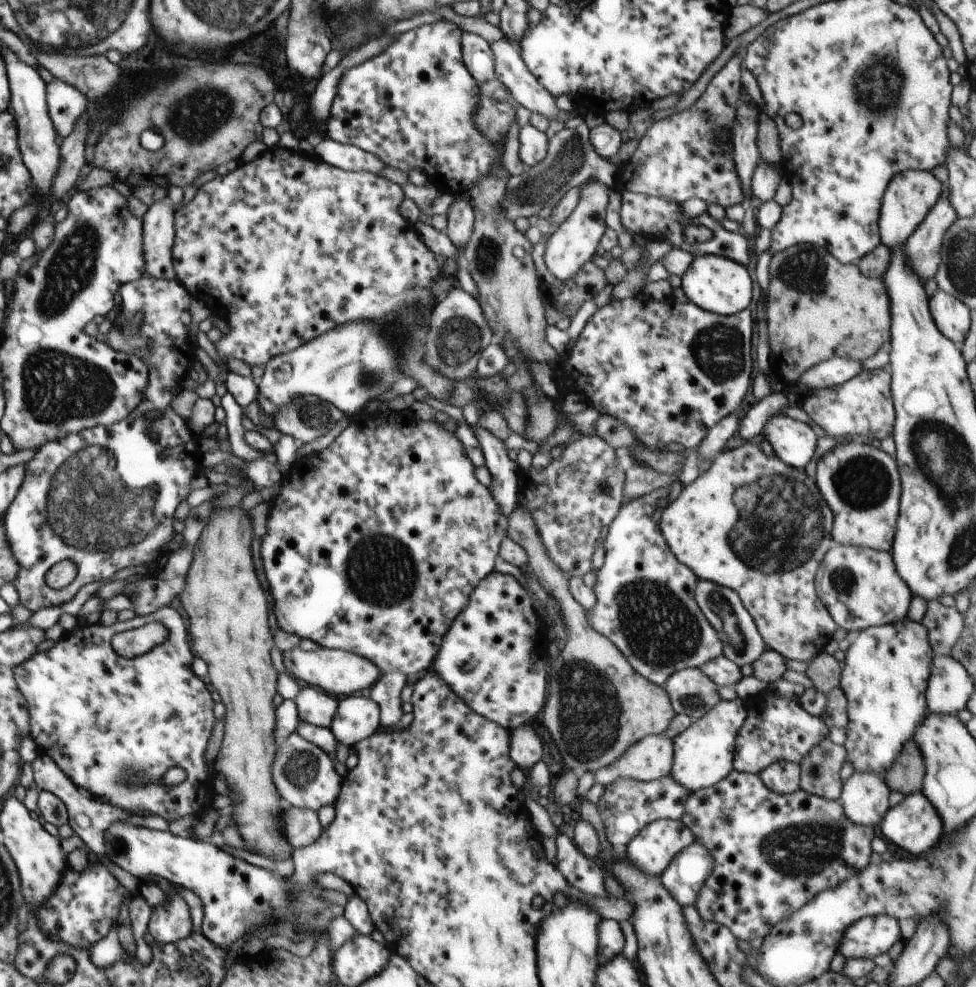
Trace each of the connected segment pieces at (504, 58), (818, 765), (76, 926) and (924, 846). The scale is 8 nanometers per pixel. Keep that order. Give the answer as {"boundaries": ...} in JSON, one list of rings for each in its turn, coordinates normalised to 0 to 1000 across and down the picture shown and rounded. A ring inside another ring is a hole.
{"boundaries":[[[[520,40],[506,42],[503,45],[505,58],[507,61],[507,79],[510,80],[529,100],[529,103],[545,114],[553,114],[563,120],[563,123],[568,120],[573,120],[580,124],[588,113],[592,116],[600,116],[600,109],[590,109],[589,112],[582,114],[574,112],[570,108],[570,99],[568,99],[558,89],[554,83],[540,70],[539,64],[535,61],[533,49],[530,45],[526,45]]],[[[849,747],[843,748],[818,776],[821,780],[819,798],[828,804],[859,812],[864,792],[861,778],[868,770],[865,755],[858,755]]],[[[101,872],[96,876],[91,875],[83,884],[70,878],[55,906],[38,922],[38,931],[51,951],[91,963],[113,944],[115,936],[120,933],[127,909],[135,911],[136,907]]],[[[943,800],[928,805],[927,809],[906,826],[900,839],[900,845],[910,853],[926,859],[936,867],[949,865],[966,847],[966,833],[957,816]]]]}

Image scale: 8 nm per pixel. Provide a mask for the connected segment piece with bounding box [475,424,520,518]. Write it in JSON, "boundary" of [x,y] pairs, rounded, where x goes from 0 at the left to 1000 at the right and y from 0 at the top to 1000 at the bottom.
{"boundary":[[[491,430],[487,436],[487,442],[496,460],[498,474],[503,480],[501,496],[514,521],[520,525],[527,516],[532,514],[531,470],[523,466],[513,446],[506,443],[500,436],[496,436]]]}

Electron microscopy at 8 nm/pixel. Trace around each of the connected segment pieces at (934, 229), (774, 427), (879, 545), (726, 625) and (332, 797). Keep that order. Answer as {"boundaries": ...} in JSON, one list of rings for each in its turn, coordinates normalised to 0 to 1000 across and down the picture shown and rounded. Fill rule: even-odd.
{"boundaries":[[[[967,189],[960,206],[927,245],[927,260],[945,286],[958,280],[964,266],[967,238],[981,221],[972,193]]],[[[800,417],[787,425],[781,444],[789,448],[795,463],[822,480],[825,479],[824,473],[836,458],[838,445],[830,430]]],[[[859,445],[857,448],[858,451],[848,456],[837,468],[834,483],[843,507],[847,509],[853,519],[855,530],[851,542],[855,549],[875,553],[885,552],[895,557],[913,559],[921,524],[923,502],[922,482],[920,482],[917,463],[887,449],[867,449],[860,448]]],[[[721,587],[714,588],[711,602],[717,618],[742,651],[741,665],[746,666],[757,676],[763,673],[770,674],[773,670],[776,670],[786,655],[777,640],[773,627],[762,616],[758,603],[753,598]]],[[[301,742],[284,755],[281,774],[278,776],[281,796],[285,804],[298,817],[326,823],[331,817],[341,816],[348,804],[351,787],[346,785],[340,773],[342,768],[322,753]]]]}

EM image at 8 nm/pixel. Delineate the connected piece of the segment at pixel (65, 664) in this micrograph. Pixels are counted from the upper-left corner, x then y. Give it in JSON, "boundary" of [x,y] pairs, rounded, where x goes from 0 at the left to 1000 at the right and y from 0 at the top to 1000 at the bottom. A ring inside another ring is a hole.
{"boundary":[[[174,613],[163,616],[160,621],[143,625],[139,624],[134,628],[127,630],[119,629],[114,634],[108,635],[103,633],[97,626],[90,628],[88,632],[79,632],[73,639],[68,640],[64,647],[57,650],[57,653],[49,660],[35,662],[29,669],[22,671],[14,676],[14,687],[16,688],[19,700],[28,709],[28,717],[30,719],[31,745],[39,753],[39,762],[43,766],[53,767],[53,770],[70,785],[70,788],[82,799],[89,800],[93,805],[97,805],[105,813],[121,818],[127,822],[131,822],[141,827],[164,827],[172,834],[189,827],[199,826],[207,828],[207,823],[211,818],[216,818],[218,809],[221,806],[219,798],[215,795],[220,784],[220,778],[212,776],[212,754],[218,741],[218,736],[222,729],[219,726],[219,709],[215,705],[215,701],[211,699],[211,693],[199,683],[197,679],[197,661],[195,661],[195,652],[193,652],[193,638],[189,634],[186,624],[182,622],[180,617]],[[152,631],[164,631],[172,637],[172,644],[166,652],[158,655],[154,661],[130,668],[119,663],[115,657],[114,648],[116,644],[127,639],[132,639]],[[178,777],[188,778],[192,787],[182,796],[168,796],[166,794],[167,786],[171,780]]]}

